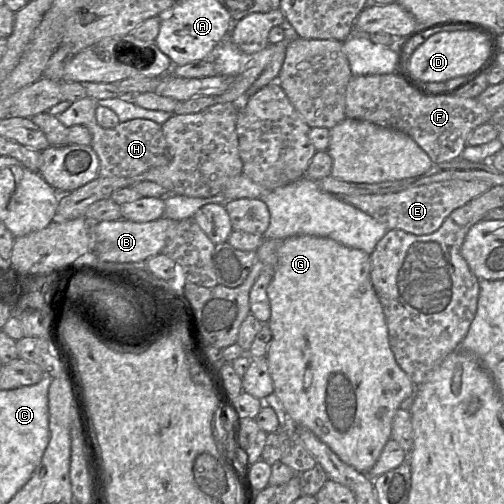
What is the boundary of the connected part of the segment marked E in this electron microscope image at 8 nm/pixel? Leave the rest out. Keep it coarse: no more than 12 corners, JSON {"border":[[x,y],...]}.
{"border":[[447,180],[396,193],[339,197],[414,235],[494,186]]}

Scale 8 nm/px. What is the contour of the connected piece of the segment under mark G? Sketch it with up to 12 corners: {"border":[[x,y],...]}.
{"border":[[292,236],[266,359],[291,422],[368,473],[413,382],[370,255]]}

